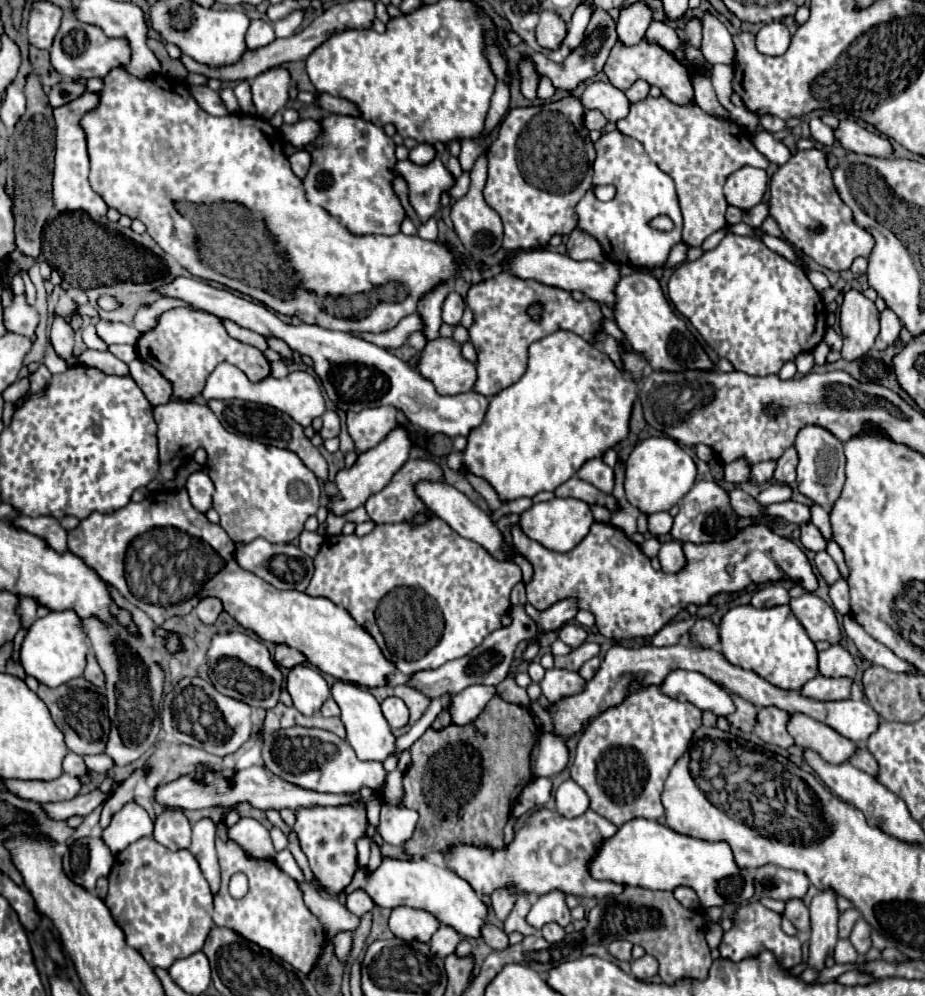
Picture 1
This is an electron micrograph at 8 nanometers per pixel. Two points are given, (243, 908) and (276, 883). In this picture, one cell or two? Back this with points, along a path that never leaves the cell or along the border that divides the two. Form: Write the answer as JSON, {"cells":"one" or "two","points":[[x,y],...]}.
{"cells":"one","points":[[260,899]]}

